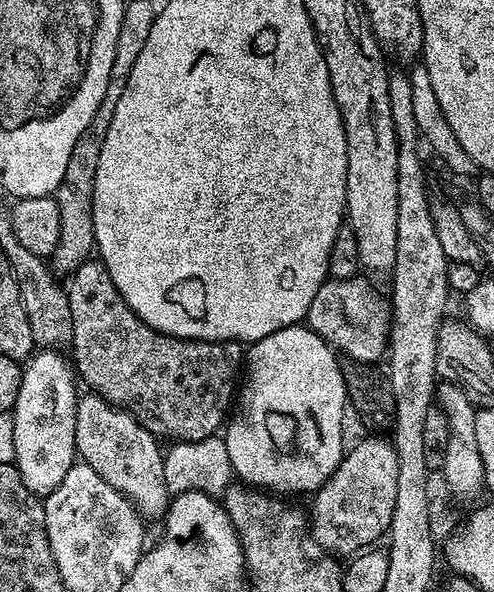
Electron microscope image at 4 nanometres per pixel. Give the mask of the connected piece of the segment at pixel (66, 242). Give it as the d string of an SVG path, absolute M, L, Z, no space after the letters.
M110 80L101 104L101 112L93 121L91 131L81 137L75 151L71 151L71 163L67 163L67 175L55 194L59 215L61 216L61 234L59 235L57 249L53 252L51 258L51 265L54 270L62 269L66 275L76 273L83 262L90 260L95 249L93 240L93 184L97 174L101 143L105 139L105 132L113 118L113 108L119 103L121 93L125 89L125 81L117 80Z

